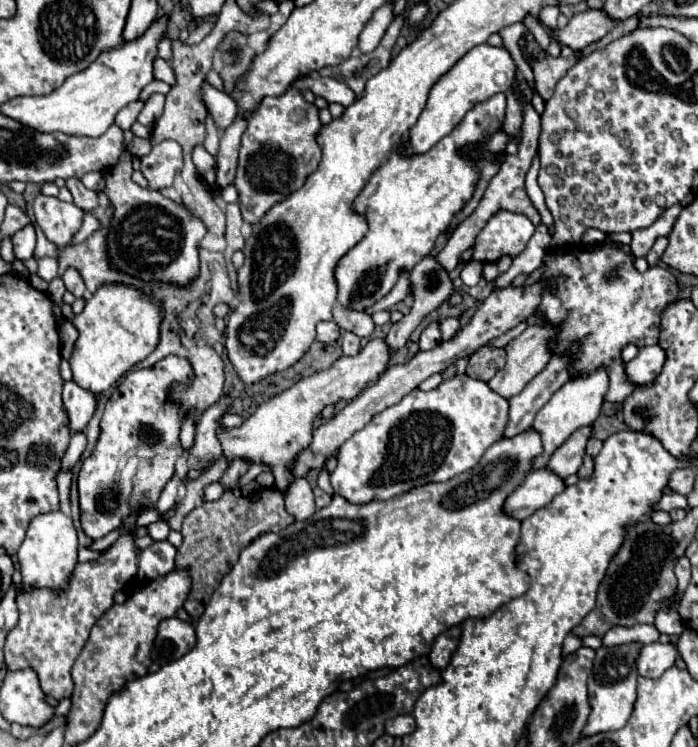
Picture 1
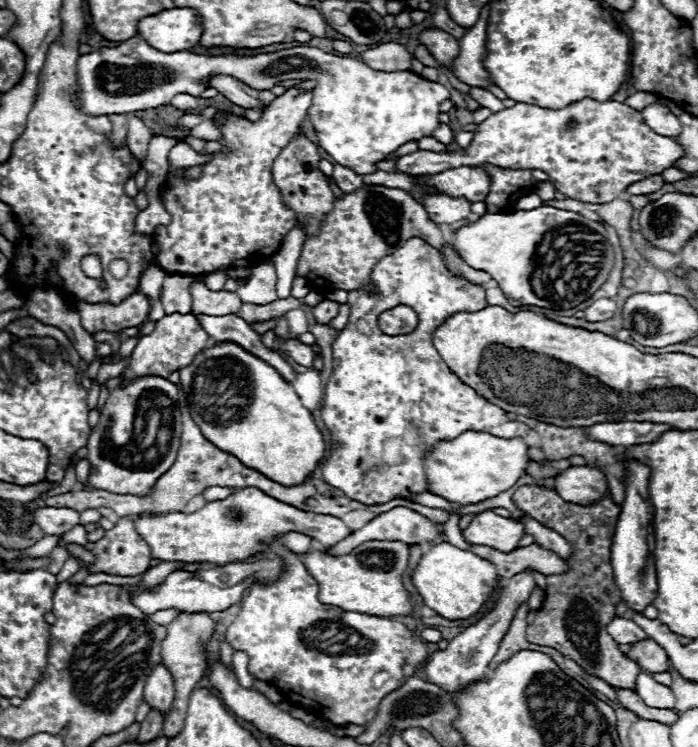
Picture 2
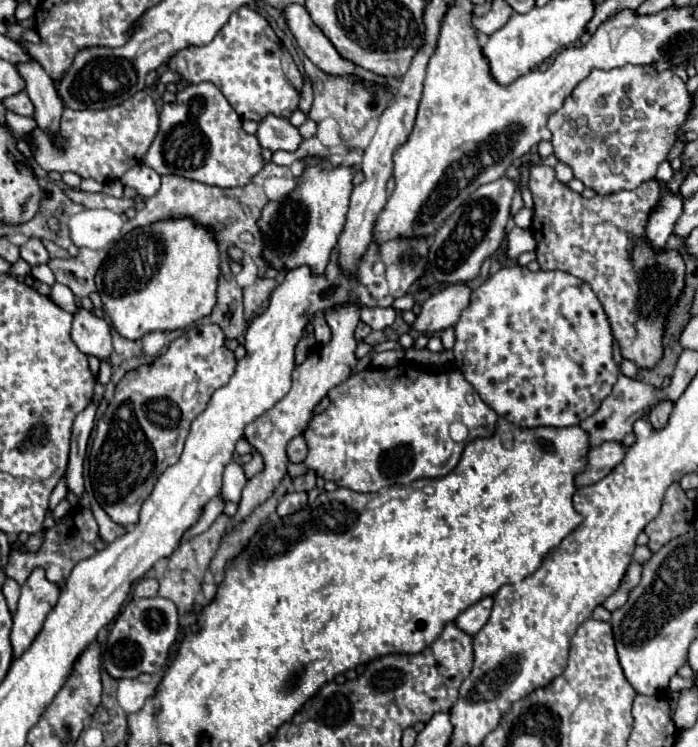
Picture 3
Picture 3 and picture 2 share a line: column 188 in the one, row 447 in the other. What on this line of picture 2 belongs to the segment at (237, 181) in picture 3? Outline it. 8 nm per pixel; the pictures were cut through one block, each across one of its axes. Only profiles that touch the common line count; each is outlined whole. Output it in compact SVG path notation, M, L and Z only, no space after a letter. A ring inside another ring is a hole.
M138 376L128 386L116 386L88 436L88 462L92 466L88 486L114 494L146 496L158 478L170 470L180 448L178 386L160 376ZM136 420L136 426L134 426Z

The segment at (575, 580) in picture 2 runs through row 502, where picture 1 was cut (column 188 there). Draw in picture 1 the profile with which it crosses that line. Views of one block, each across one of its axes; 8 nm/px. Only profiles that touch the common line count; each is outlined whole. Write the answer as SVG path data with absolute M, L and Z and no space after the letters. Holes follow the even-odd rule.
M260 488L250 496L234 496L232 490L226 490L220 500L204 502L200 508L192 510L182 524L182 546L176 554L176 568L186 568L192 578L192 588L188 600L184 602L184 610L198 620L204 614L204 608L218 588L220 580L232 570L234 562L242 548L246 548L256 536L266 532L280 532L290 526L294 516L284 508L284 494L276 488Z

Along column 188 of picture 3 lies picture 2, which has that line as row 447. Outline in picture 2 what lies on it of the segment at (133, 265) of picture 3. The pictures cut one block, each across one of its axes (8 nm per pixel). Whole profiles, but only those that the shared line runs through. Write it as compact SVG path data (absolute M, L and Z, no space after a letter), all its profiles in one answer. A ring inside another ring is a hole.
M220 342L194 356L194 360L178 370L180 388L186 396L192 420L204 432L204 436L224 452L232 452L248 468L264 472L270 480L280 484L302 484L324 458L324 438L318 430L312 412L300 404L294 388L278 374L276 368L246 352L234 342Z

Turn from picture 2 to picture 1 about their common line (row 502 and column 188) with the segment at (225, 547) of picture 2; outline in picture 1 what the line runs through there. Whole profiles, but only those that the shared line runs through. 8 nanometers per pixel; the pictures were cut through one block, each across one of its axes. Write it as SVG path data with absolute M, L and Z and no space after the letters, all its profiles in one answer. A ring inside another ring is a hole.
M132 132L124 134L124 152L118 164L106 174L104 194L114 208L106 240L108 262L114 270L136 276L144 282L166 282L184 288L200 274L198 246L206 236L206 226L184 204L176 204L150 188L140 188L132 180L132 154L128 152L132 138Z

